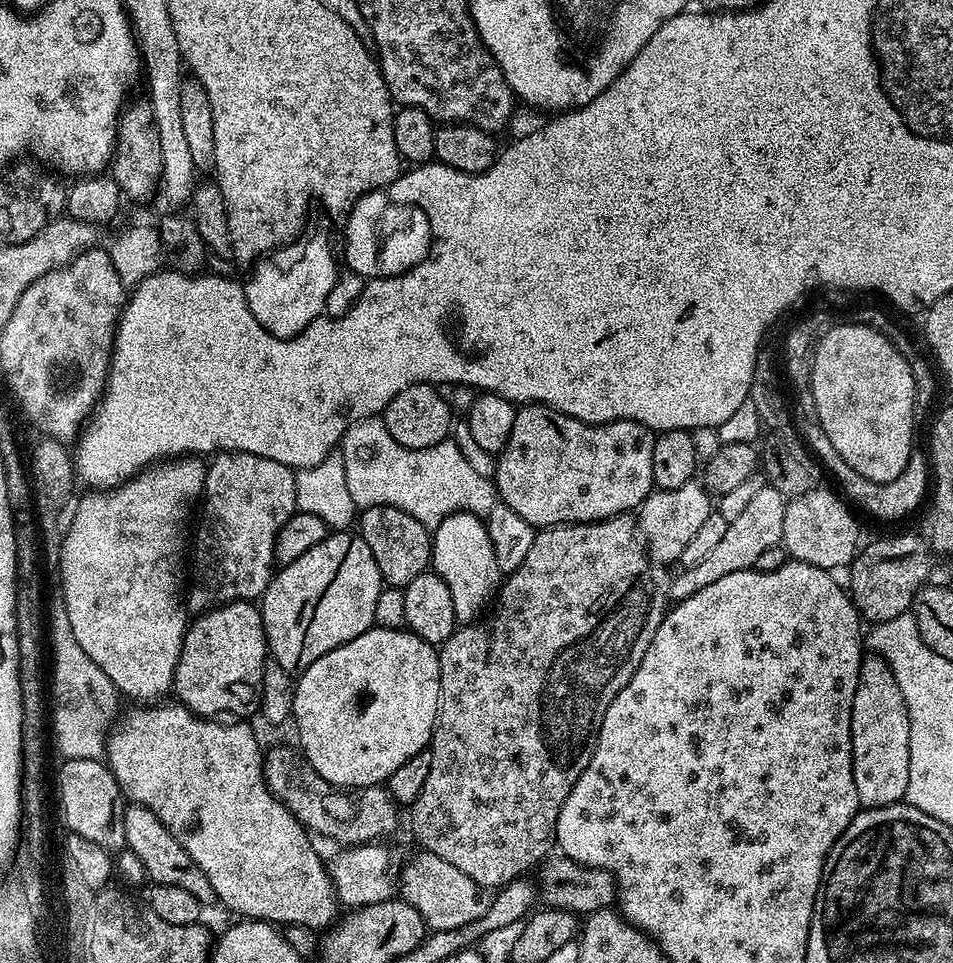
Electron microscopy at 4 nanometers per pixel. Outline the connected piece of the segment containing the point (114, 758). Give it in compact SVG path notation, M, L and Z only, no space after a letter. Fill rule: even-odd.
M160 702L155 706L132 706L136 708L130 709L124 717L121 715L115 721L111 731L107 733L106 763L111 768L121 793L131 803L146 806L172 831L174 838L178 838L178 842L188 851L194 863L203 870L206 878L210 878L210 886L214 886L214 894L217 901L221 905L224 903L230 911L237 912L237 917L271 922L276 926L301 924L304 928L327 929L338 916L338 911L336 912L336 908L338 909L336 889L332 886L332 879L328 877L325 861L323 859L320 861L320 856L316 853L315 846L308 841L310 836L304 825L268 789L268 781L264 779L265 753L262 751L262 748L260 752L260 744L256 741L256 736L252 733L251 726L244 724L248 722L232 722L232 725L220 724L224 722L216 718L201 718L179 702L173 702L173 704L164 703L168 702Z

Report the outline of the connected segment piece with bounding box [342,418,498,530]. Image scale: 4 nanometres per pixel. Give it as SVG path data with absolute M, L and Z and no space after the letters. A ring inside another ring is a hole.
M365 418L351 424L342 437L342 459L346 470L346 486L350 489L350 498L354 498L357 509L389 504L398 510L406 510L418 522L434 530L448 516L456 512L473 512L484 518L488 511L498 503L496 486L491 479L480 476L480 472L464 457L464 452L453 442L435 444L429 448L407 448L398 442L386 430L383 419Z

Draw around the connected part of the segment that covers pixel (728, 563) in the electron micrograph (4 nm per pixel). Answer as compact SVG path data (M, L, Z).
M766 486L754 494L750 506L728 522L726 538L714 546L714 550L706 558L689 568L681 567L680 573L670 584L670 596L673 601L679 602L698 594L698 590L706 590L710 582L718 582L718 578L726 578L726 574L735 572L747 572L757 561L765 550L777 547L782 541L782 518L784 517L784 506L786 500L781 496L777 488Z

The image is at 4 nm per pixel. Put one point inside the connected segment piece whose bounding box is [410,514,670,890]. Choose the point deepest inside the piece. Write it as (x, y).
(520, 692)

